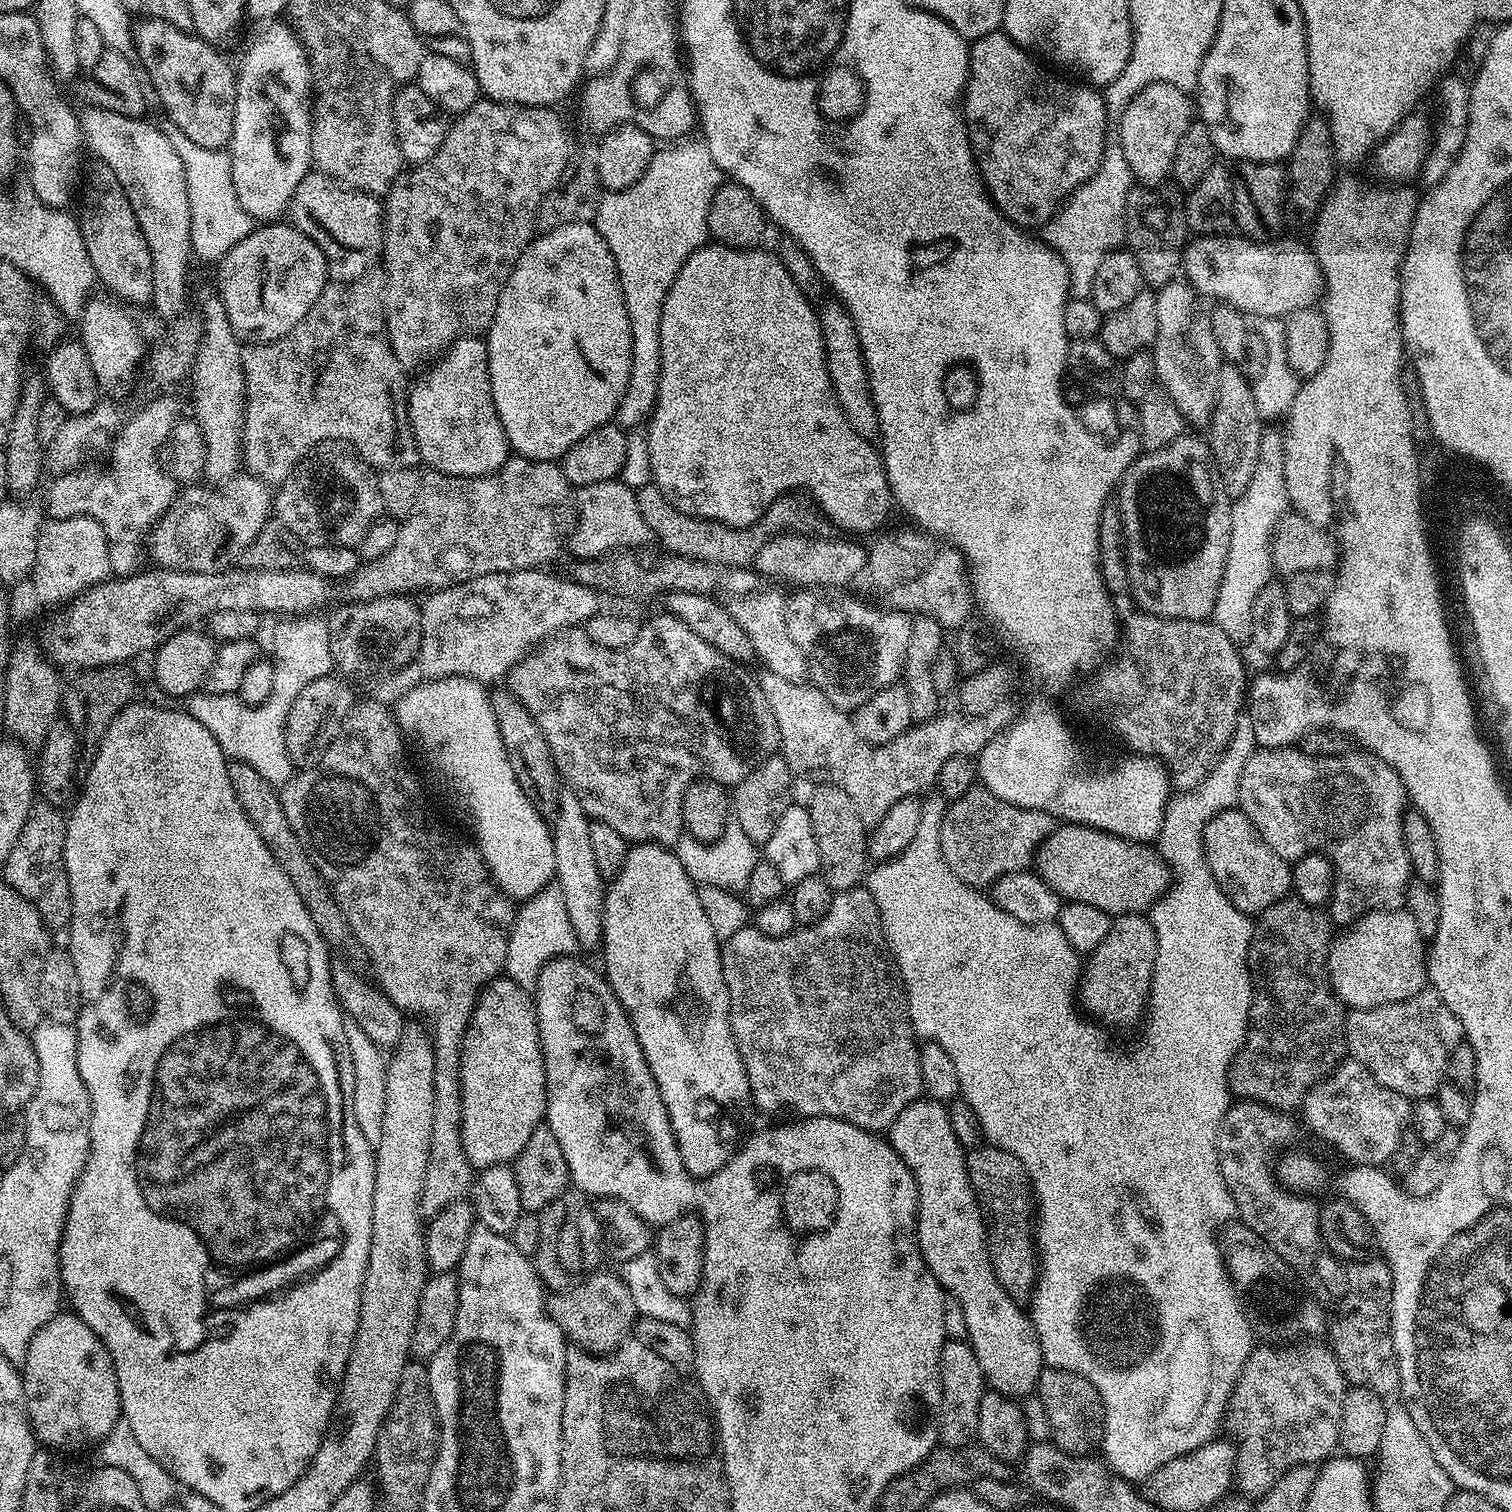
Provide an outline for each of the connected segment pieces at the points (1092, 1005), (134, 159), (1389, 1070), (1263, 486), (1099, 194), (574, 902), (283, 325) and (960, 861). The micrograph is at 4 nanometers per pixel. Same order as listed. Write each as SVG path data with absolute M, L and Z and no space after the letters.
M1139 912L1128 916L1117 916L1110 926L1110 934L1087 957L1078 981L1078 1004L1091 1019L1101 1025L1132 1024L1146 1012L1148 995L1152 989L1152 974L1156 970L1156 931L1151 919Z
M99 106L91 107L79 113L83 145L118 178L150 248L151 305L155 306L162 319L175 321L185 313L186 276L193 253L185 167L161 127L155 127L141 117L118 114Z
M1426 986L1414 998L1377 1008L1353 1008L1344 1017L1344 1043L1351 1059L1357 1060L1382 1087L1407 1096L1409 1101L1435 1097L1444 1080L1450 1054L1464 1040L1460 1020L1440 995Z
M1265 427L1262 442L1258 442L1258 462L1246 491L1235 497L1232 505L1232 525L1230 526L1230 550L1226 554L1226 570L1222 570L1222 586L1218 586L1218 598L1214 602L1211 619L1237 645L1247 645L1252 639L1254 630L1254 602L1266 585L1273 583L1272 536L1276 532L1276 523L1290 511L1290 501L1286 490L1286 450L1284 433L1279 427Z
M1105 147L1098 170L1068 197L1061 211L1057 212L1042 229L1042 239L1062 258L1068 271L1068 291L1073 300L1086 300L1092 295L1094 274L1102 266L1106 254L1117 251L1125 243L1124 207L1134 181L1126 154L1115 147Z
M561 791L560 804L556 808L555 816L551 817L550 827L556 867L554 884L562 890L562 898L566 898L564 912L570 917L570 926L574 926L577 945L581 949L599 949L604 938L602 918L606 880L600 875L594 862L594 850L590 847L590 821L582 810L582 802L578 802L575 792Z
M288 222L253 227L250 235L218 261L216 270L215 287L226 306L226 318L230 318L237 336L249 336L252 342L277 340L290 334L310 314L330 280L322 250Z
M977 786L948 804L942 818L942 858L972 888L987 889L1008 872L1031 869L1036 849L1057 828L1050 814L1002 802L989 788Z

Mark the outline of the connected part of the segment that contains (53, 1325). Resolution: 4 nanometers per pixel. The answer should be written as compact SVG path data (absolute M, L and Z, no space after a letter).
M64 1311L52 1316L50 1322L30 1338L22 1379L32 1435L45 1449L67 1448L76 1452L105 1440L122 1413L110 1350L106 1350L102 1338L86 1326L82 1317Z

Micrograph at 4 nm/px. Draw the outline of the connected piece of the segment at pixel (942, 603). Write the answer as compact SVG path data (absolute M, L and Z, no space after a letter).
M944 546L933 555L932 564L918 574L918 578L910 578L910 582L902 582L898 586L887 589L887 607L894 612L902 612L911 618L929 616L934 618L946 630L955 630L967 624L974 612L972 585L968 574L968 565L958 549Z

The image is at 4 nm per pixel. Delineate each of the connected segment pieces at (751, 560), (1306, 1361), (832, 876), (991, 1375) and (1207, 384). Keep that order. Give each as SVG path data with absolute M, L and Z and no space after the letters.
M655 483L647 484L636 489L638 498L638 511L642 513L642 519L646 526L650 526L653 537L665 548L666 551L672 552L673 557L685 556L691 560L704 560L707 564L724 564L727 568L747 568L755 565L758 558L758 550L770 542L770 538L783 536L785 532L793 532L795 536L826 536L831 537L834 532L834 525L823 512L820 511L819 504L807 494L785 494L774 503L764 513L758 522L750 526L741 528L731 528L717 520L703 520L701 516L691 516L689 512L683 512L676 508L666 497L661 488L656 487Z
M1289 1342L1283 1346L1256 1346L1253 1347L1251 1354L1248 1356L1248 1361L1242 1366L1240 1376L1236 1380L1232 1397L1228 1403L1226 1428L1233 1432L1231 1435L1234 1437L1236 1446L1234 1484L1243 1495L1249 1498L1259 1498L1267 1494L1274 1486L1274 1482L1278 1482L1278 1478L1282 1478L1282 1474L1286 1474L1286 1470L1303 1464L1319 1465L1321 1462L1328 1460L1337 1451L1340 1443L1340 1427L1342 1426L1342 1402L1345 1394L1348 1393L1350 1385L1344 1379L1344 1372L1340 1368L1336 1353L1332 1351L1327 1343L1320 1343L1324 1342Z
M817 784L814 798L810 798L806 807L810 814L810 822L814 822L814 838L818 838L819 875L824 877L825 882L831 886L833 893L845 892L857 887L865 879L866 869L870 864L868 858L869 829L862 822L854 802L850 802L850 794L846 794L846 790L842 790L836 784Z
M921 1098L919 1100L913 1100L910 1106L906 1106L906 1110L902 1110L902 1114L898 1114L898 1118L894 1118L892 1127L887 1129L886 1139L897 1154L902 1158L902 1162L906 1162L906 1166L914 1174L916 1179L916 1185L918 1186L918 1210L916 1211L916 1240L920 1243L920 1254L926 1266L930 1270L930 1274L934 1274L934 1278L939 1282L941 1288L949 1296L953 1296L958 1300L962 1306L962 1313L965 1315L966 1330L968 1335L966 1337L969 1344L972 1345L974 1354L978 1354L978 1362L982 1366L984 1371L985 1381L995 1391L1000 1392L1003 1396L1011 1396L1013 1398L1023 1398L1029 1394L1037 1391L1040 1384L1040 1373L1044 1371L1046 1365L1042 1358L1042 1350L1040 1349L1040 1343L1038 1342L1038 1334L1036 1333L1036 1327L1032 1324L1031 1315L1027 1311L1024 1312L1021 1305L1010 1294L1006 1294L1006 1290L998 1282L998 1278L994 1274L992 1269L992 1263L988 1257L988 1236L984 1233L984 1214L978 1201L976 1201L976 1195L972 1189L972 1183L968 1177L968 1171L966 1170L966 1162L964 1161L966 1155L966 1148L960 1144L959 1139L955 1136L954 1128L950 1124L950 1118L948 1117L947 1107L941 1101L933 1100L931 1098Z
M1177 278L1156 292L1158 334L1150 351L1156 367L1156 378L1163 395L1178 406L1189 425L1207 425L1212 419L1218 398L1218 374L1222 357L1214 333L1210 331L1210 318L1203 308L1201 297L1187 279Z

